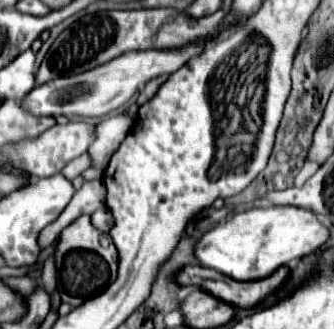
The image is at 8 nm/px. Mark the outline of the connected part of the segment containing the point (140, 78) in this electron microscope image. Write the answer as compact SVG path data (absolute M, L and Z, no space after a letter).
M196 43L196 45L186 45L184 49L164 49L164 51L128 51L120 57L116 57L114 61L100 65L92 71L80 73L80 75L72 75L72 77L60 77L60 79L52 79L44 85L34 87L28 97L24 97L24 103L20 105L24 111L40 117L40 115L48 115L48 117L106 117L110 111L116 111L120 107L124 107L130 97L150 79L164 75L164 73L174 73L178 71L190 57L198 55L204 51L206 45Z

